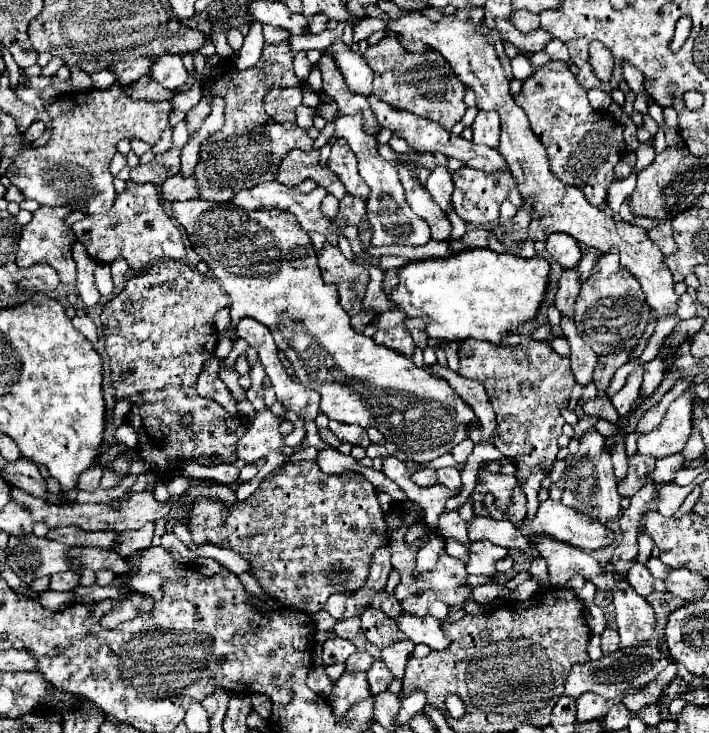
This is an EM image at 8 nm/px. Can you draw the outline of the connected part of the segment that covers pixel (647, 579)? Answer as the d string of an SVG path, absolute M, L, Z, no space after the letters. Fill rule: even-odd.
M635 562L631 566L631 572L627 572L627 582L633 586L635 592L639 592L639 596L647 598L649 594L653 594L653 574L647 570L645 564Z

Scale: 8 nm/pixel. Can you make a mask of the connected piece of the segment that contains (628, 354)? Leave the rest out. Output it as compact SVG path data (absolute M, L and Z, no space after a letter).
M623 348L611 356L599 356L597 366L593 370L593 384L597 386L597 390L609 390L609 382L613 380L617 368L627 364L631 358L633 358L633 352Z

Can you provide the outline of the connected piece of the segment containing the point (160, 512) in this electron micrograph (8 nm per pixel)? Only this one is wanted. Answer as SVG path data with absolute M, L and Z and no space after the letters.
M13 488L11 490L11 498L13 500L23 500L23 504L27 504L27 508L31 508L31 516L35 522L43 520L47 522L51 528L59 528L59 526L77 526L77 528L85 528L85 530L139 530L143 528L147 522L155 522L163 516L167 516L173 508L179 508L179 500L169 502L157 502L153 498L151 492L135 492L131 494L129 500L119 500L119 508L111 508L109 504L75 504L75 506L59 506L59 504L51 504L45 500L39 500L35 496L27 496L23 490Z

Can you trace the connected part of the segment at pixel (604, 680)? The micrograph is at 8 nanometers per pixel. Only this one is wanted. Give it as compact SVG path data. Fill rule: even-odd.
M651 646L623 648L609 656L603 656L601 660L589 660L587 664L577 664L571 670L571 676L567 676L565 694L571 698L577 698L583 692L595 692L605 700L615 700L615 698L621 698L633 686L645 686L653 682L667 664L669 664L667 656L657 648L651 648Z

